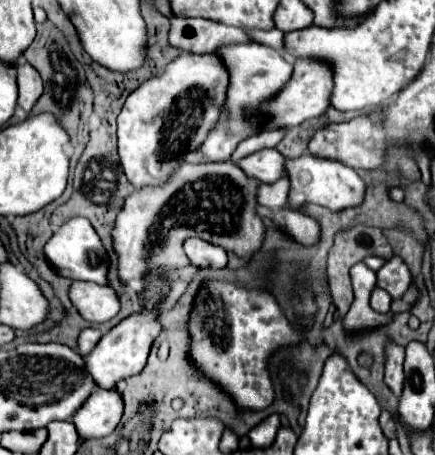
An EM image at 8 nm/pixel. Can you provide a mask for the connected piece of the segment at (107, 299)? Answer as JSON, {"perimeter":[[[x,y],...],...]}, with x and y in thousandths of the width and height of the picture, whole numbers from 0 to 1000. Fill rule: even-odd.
{"perimeter":[[[168,618],[159,635],[159,653],[177,684],[200,701],[205,710],[232,714],[251,701],[260,701],[274,679],[274,653],[251,626],[223,626],[205,618]]]}

